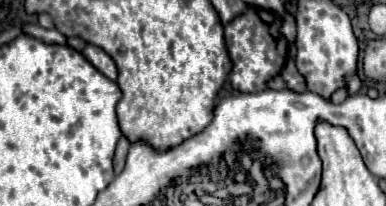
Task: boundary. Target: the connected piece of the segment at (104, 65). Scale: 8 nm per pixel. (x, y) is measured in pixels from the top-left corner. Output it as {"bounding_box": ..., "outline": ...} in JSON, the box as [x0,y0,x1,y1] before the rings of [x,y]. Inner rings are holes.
{"bounding_box":[82,44,116,80],"outline":[[[88,44],[88,46],[82,50],[82,54],[84,54],[104,76],[108,76],[110,80],[116,80],[116,64],[114,64],[114,60],[112,60],[102,48],[98,48],[98,46],[94,46],[94,44]]]}

